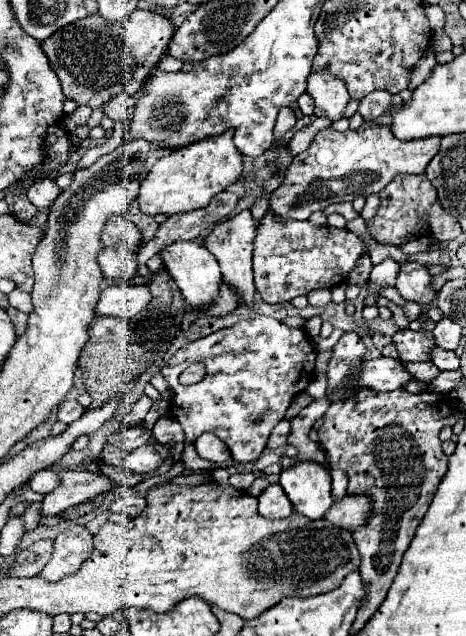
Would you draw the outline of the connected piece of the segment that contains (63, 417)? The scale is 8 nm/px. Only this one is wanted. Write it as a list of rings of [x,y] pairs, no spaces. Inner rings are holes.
[[[65,400],[59,404],[59,410],[57,410],[57,420],[65,422],[65,424],[71,424],[73,420],[81,418],[81,412],[85,412],[85,408],[77,402],[77,400]]]

